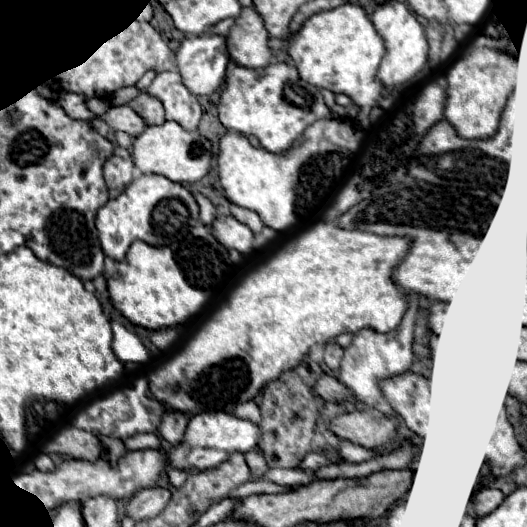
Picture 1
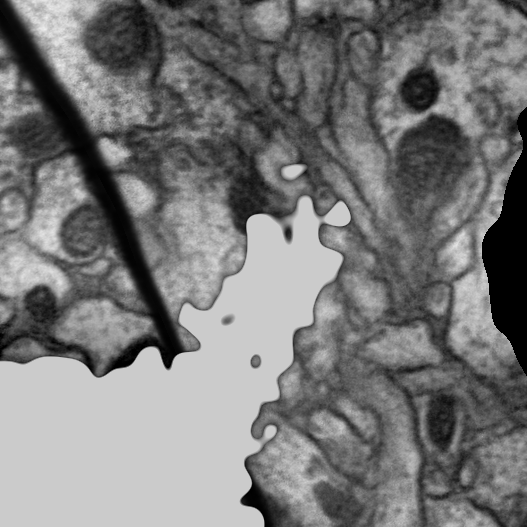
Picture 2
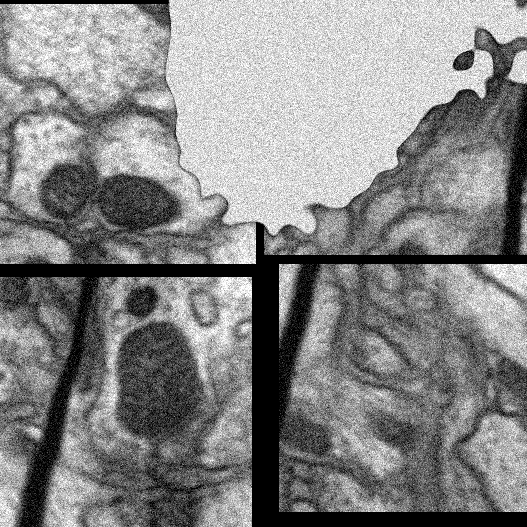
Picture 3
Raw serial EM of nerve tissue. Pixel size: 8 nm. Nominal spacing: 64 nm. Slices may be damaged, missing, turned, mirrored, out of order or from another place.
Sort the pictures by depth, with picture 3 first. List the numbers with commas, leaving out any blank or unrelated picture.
3, 2, 1

